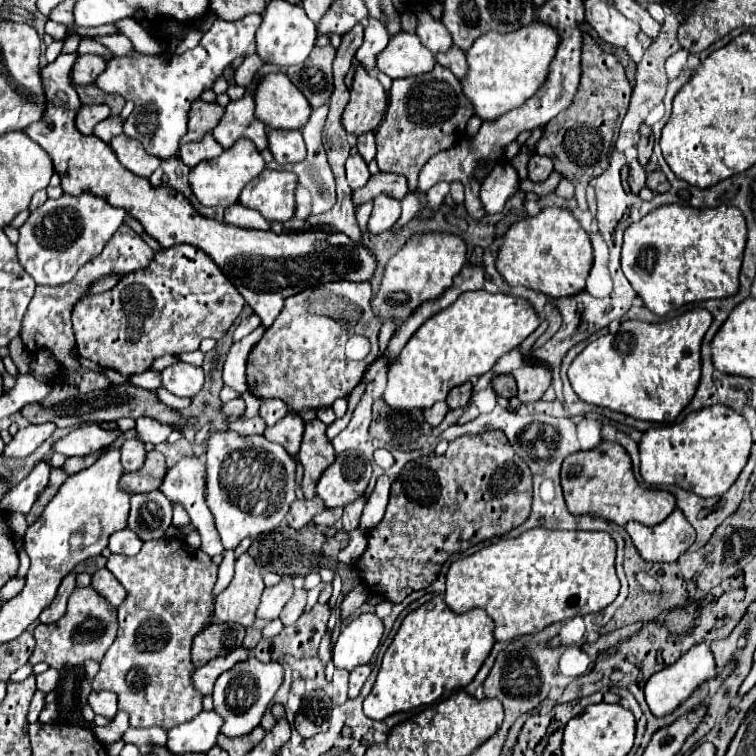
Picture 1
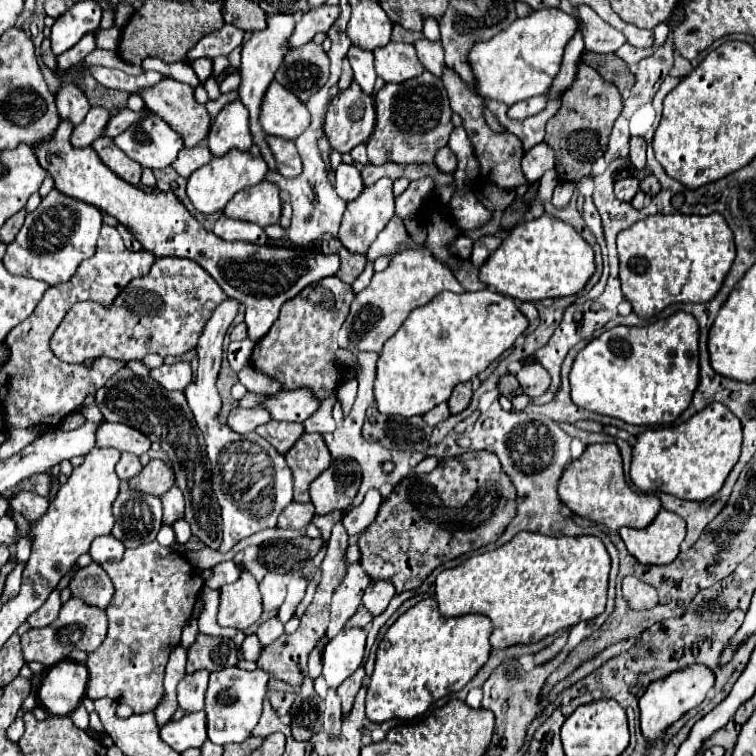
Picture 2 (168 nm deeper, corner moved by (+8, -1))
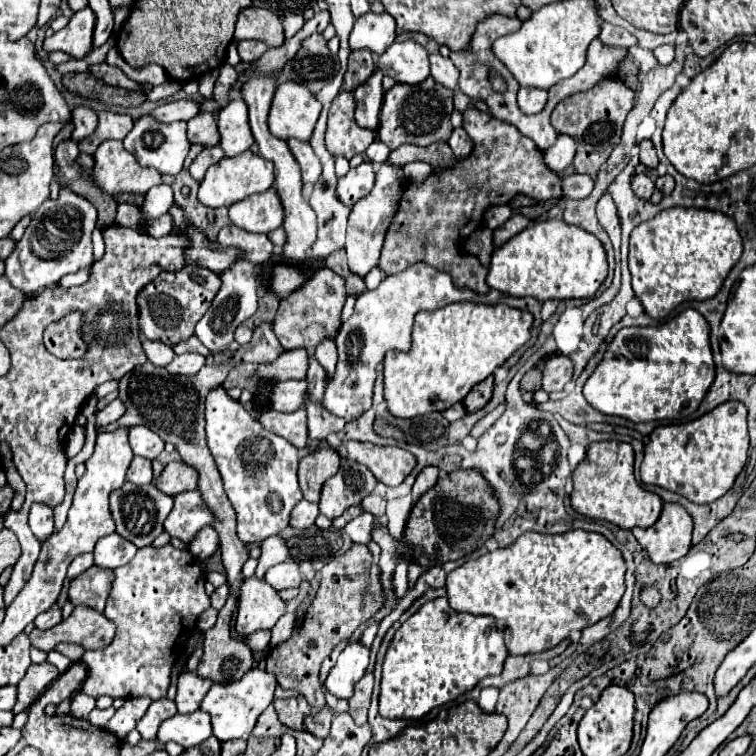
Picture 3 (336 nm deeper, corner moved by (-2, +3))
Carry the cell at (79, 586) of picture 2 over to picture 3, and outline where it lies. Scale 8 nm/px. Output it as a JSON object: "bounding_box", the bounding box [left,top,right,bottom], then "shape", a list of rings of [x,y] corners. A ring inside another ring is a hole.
{"bounding_box":[70,565,114,611],"shape":[[[92,565],[88,571],[78,575],[70,583],[70,601],[74,605],[88,605],[96,611],[104,611],[112,581],[114,581],[112,569]]]}

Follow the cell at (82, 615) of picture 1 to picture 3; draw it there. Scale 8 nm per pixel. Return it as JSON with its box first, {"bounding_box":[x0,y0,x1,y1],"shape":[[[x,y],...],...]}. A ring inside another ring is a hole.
{"bounding_box":[28,605,116,651],"shape":[[[78,605],[68,619],[60,625],[42,631],[34,629],[28,637],[32,647],[40,651],[54,651],[58,643],[76,643],[84,649],[102,649],[116,635],[116,625],[100,611],[94,611],[86,605]]]}

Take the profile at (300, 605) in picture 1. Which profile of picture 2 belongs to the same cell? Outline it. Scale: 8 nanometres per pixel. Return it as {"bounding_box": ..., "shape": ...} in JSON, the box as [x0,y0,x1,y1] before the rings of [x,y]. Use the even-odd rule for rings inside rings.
{"bounding_box":[256,617,284,647],"shape":[[[272,617],[272,619],[268,619],[268,621],[264,621],[258,629],[256,629],[256,635],[258,635],[258,639],[260,639],[260,645],[262,647],[266,647],[266,645],[270,645],[276,637],[280,637],[284,633],[284,625],[276,619],[276,617]]]}

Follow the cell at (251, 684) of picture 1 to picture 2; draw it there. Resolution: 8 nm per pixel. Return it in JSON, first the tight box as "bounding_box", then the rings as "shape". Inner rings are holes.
{"bounding_box":[206,667,268,745],"shape":[[[228,667],[224,671],[216,671],[210,675],[208,691],[206,691],[206,727],[208,727],[208,739],[216,745],[226,743],[242,743],[252,729],[256,727],[260,713],[262,713],[262,699],[268,685],[268,673],[266,671],[246,671],[238,667]]]}

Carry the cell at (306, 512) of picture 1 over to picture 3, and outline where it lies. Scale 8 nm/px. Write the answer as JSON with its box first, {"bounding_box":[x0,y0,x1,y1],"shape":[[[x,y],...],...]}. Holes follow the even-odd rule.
{"bounding_box":[290,499,320,529],"shape":[[[302,499],[294,509],[292,509],[292,515],[290,515],[290,525],[296,527],[296,529],[306,529],[306,527],[312,527],[316,517],[318,517],[320,509],[316,503],[310,503],[306,499]]]}

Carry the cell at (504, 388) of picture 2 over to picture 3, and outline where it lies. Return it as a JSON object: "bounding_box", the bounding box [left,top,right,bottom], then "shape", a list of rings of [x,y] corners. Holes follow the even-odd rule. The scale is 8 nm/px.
{"bounding_box":[520,367,542,393],"shape":[[[532,367],[520,381],[520,389],[522,391],[528,391],[528,393],[534,393],[540,389],[540,379],[542,379],[542,373],[538,367]]]}

